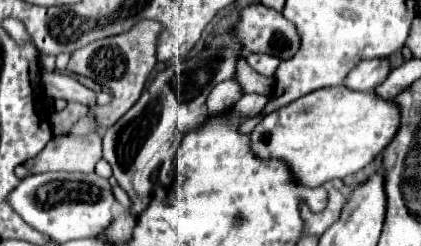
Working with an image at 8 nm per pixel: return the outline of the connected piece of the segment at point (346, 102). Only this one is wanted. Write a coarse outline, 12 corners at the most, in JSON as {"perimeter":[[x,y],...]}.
{"perimeter":[[344,84],[270,112],[252,130],[304,186],[368,166],[400,106]]}

